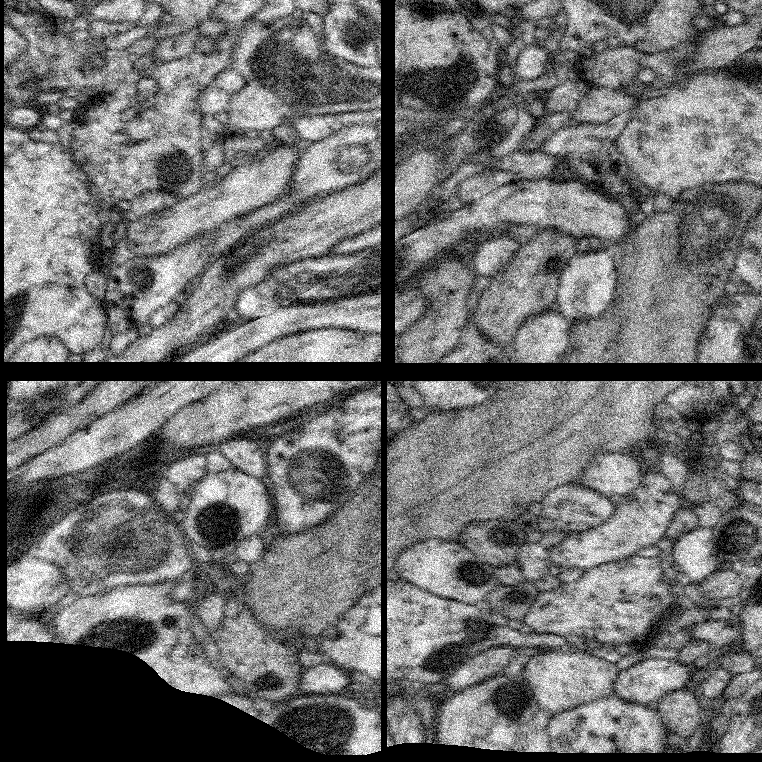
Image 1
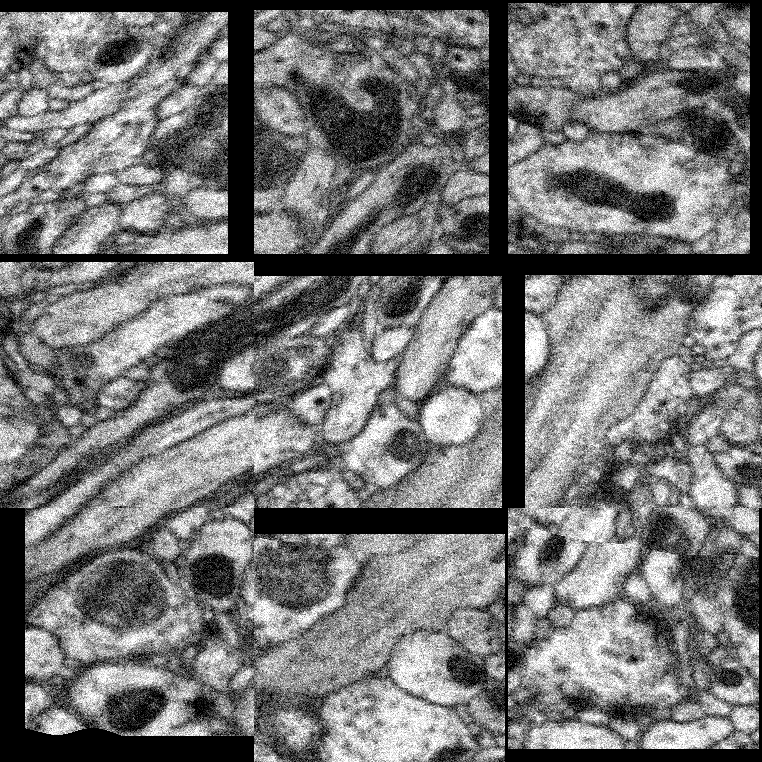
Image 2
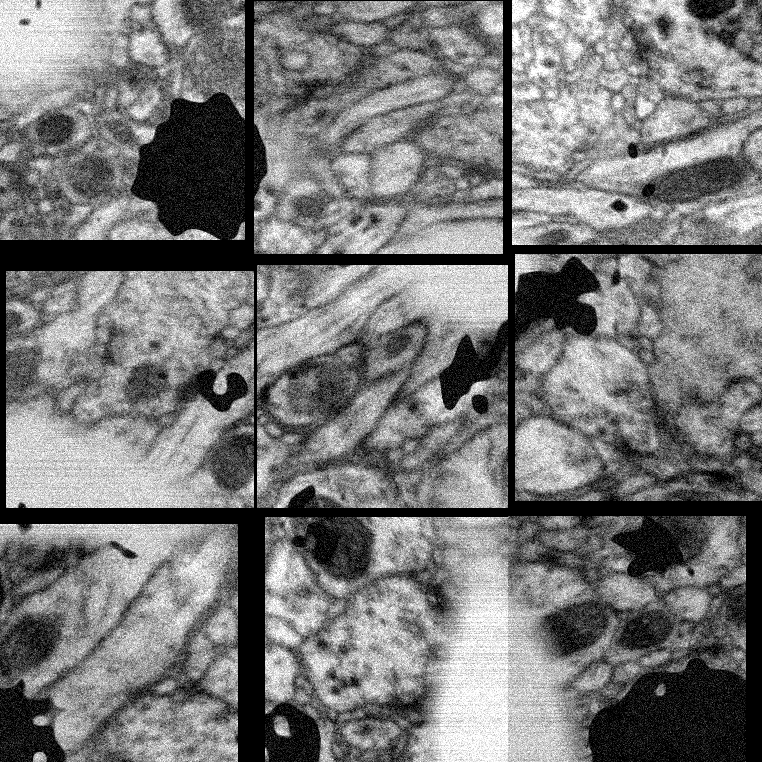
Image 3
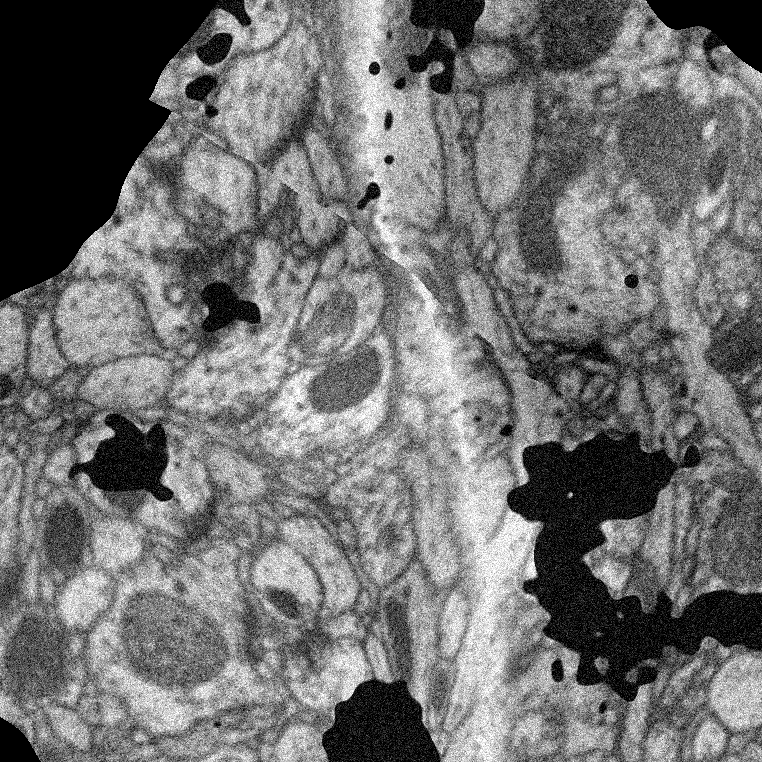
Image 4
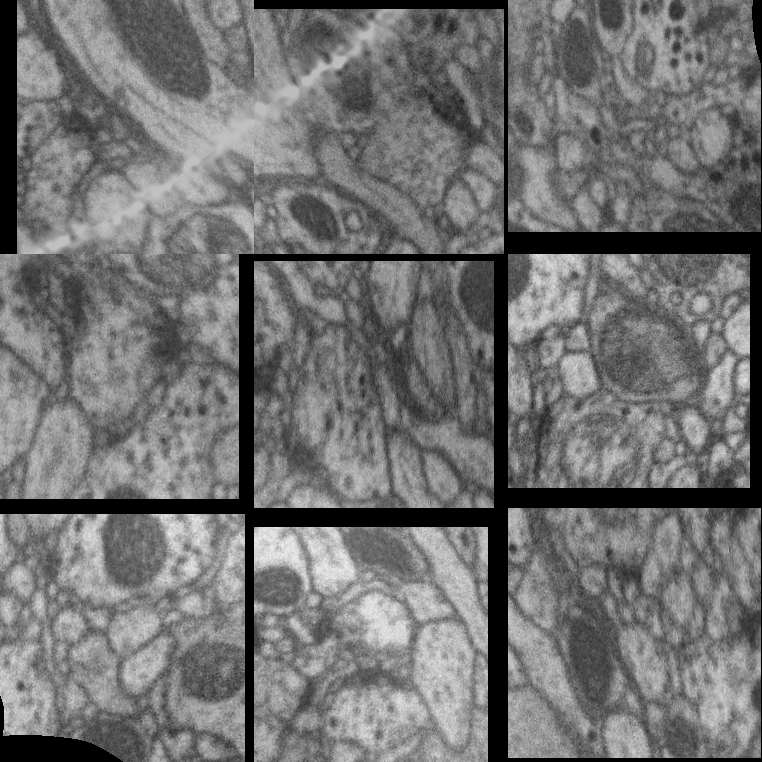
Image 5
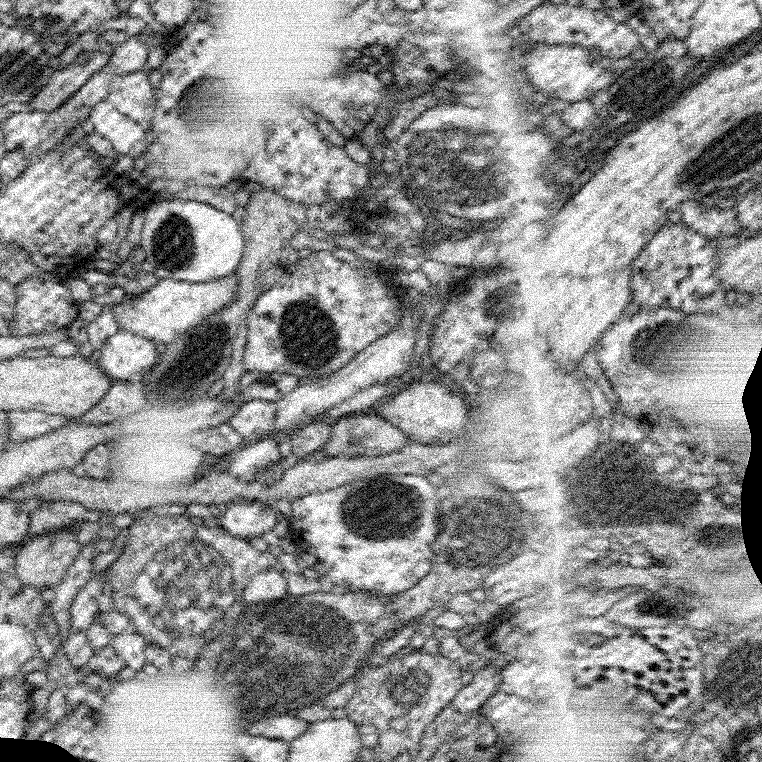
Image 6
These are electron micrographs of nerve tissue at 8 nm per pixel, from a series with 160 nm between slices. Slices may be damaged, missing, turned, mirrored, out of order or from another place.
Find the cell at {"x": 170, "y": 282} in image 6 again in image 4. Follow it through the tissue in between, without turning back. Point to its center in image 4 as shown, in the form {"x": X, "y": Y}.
{"x": 340, "y": 583}

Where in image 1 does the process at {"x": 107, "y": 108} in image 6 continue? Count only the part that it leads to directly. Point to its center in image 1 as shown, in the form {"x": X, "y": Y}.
{"x": 693, "y": 549}

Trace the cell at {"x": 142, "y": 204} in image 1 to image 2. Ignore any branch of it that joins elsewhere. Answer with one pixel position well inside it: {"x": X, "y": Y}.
{"x": 85, "y": 236}

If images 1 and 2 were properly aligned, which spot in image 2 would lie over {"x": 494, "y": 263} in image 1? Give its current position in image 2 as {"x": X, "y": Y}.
{"x": 394, "y": 345}

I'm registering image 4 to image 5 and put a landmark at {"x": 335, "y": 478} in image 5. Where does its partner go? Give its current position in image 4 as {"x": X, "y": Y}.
{"x": 355, "y": 545}

